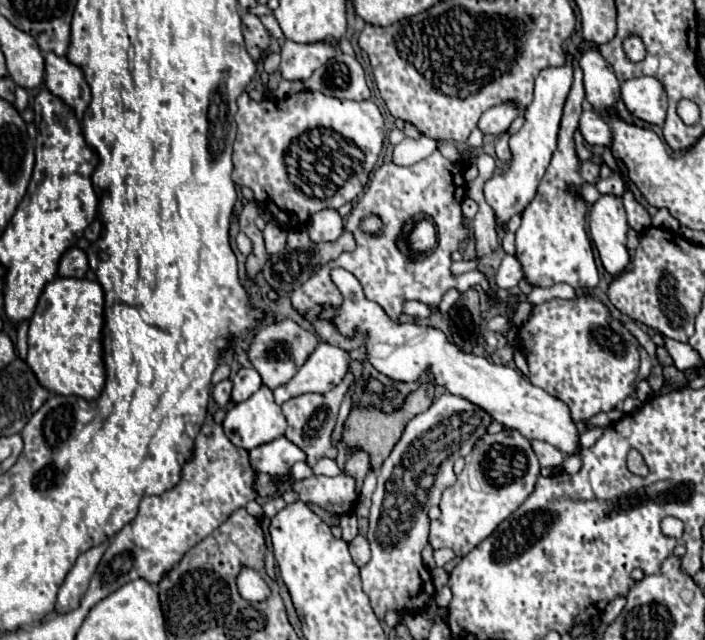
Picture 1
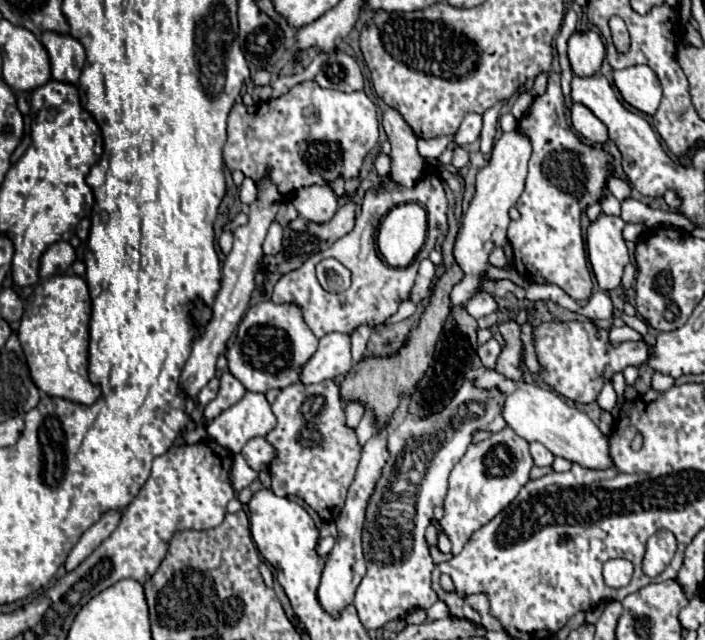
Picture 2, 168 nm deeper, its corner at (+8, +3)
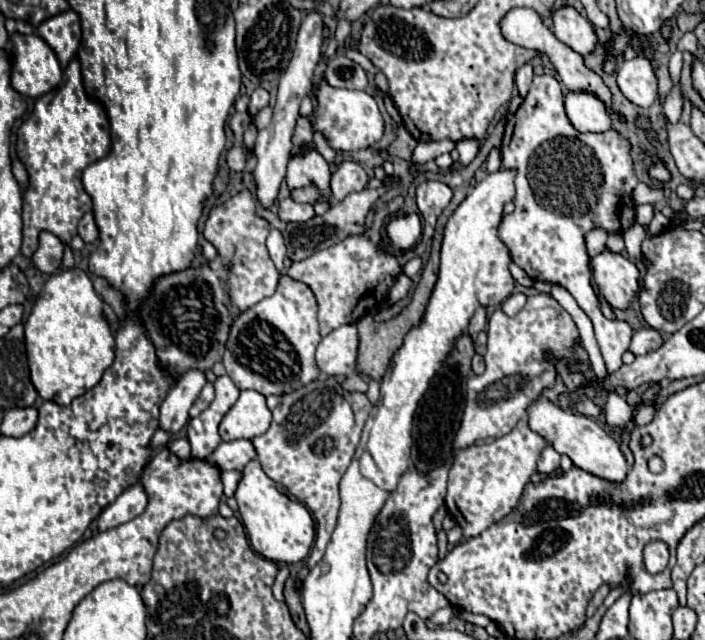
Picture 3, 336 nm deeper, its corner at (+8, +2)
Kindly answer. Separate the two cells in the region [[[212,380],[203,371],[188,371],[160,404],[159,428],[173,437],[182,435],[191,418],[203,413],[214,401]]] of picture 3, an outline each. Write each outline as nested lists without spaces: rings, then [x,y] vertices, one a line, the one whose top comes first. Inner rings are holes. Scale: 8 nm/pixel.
[[[192,370],[182,375],[159,406],[159,428],[173,437],[182,435],[191,419],[190,408],[208,381],[209,377],[203,371]]]
[[[209,380],[200,391],[198,397],[196,398],[196,401],[194,401],[192,404],[192,407],[189,411],[189,416],[191,418],[198,417],[200,413],[203,413],[203,411],[206,410],[210,404],[212,404],[212,401],[214,401],[214,396],[215,389],[213,387],[213,382],[212,380]]]

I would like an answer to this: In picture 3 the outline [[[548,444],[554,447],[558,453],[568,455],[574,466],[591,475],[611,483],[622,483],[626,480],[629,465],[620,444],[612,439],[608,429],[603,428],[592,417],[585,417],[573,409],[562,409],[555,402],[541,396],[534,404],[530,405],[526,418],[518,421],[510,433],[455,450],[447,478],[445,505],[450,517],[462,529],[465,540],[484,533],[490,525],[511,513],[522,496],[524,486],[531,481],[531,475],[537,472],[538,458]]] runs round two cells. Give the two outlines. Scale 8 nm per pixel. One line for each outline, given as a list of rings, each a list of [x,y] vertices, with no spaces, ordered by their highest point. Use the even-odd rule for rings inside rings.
[[[541,396],[530,405],[526,420],[530,430],[545,437],[558,453],[568,455],[579,469],[611,483],[622,483],[626,480],[629,465],[620,444],[594,418],[585,417],[573,409],[562,409],[555,402]]]
[[[523,418],[518,421],[514,429],[510,430],[510,433],[506,433],[502,437],[455,450],[452,456],[453,463],[451,463],[447,478],[445,505],[450,517],[462,529],[465,540],[484,533],[490,525],[511,513],[522,496],[524,486],[531,481],[531,475],[537,472],[538,458],[548,444],[545,437],[536,433],[536,431],[530,430],[526,418]]]

